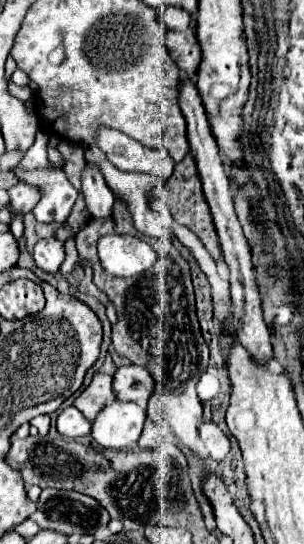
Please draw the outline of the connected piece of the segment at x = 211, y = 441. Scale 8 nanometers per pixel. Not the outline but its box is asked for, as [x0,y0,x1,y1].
[199,421,229,459]

